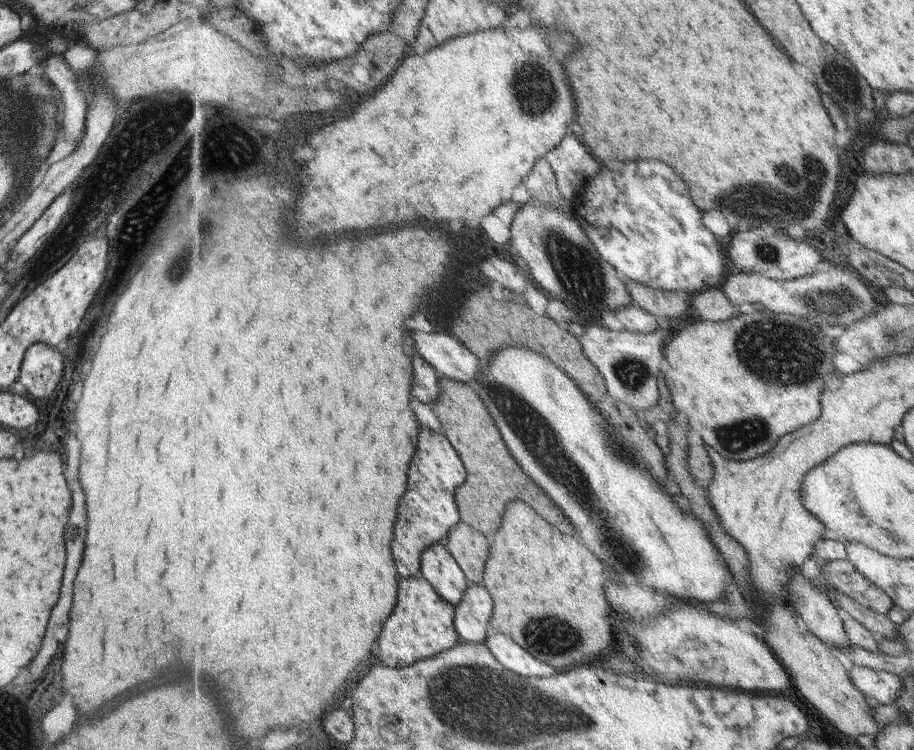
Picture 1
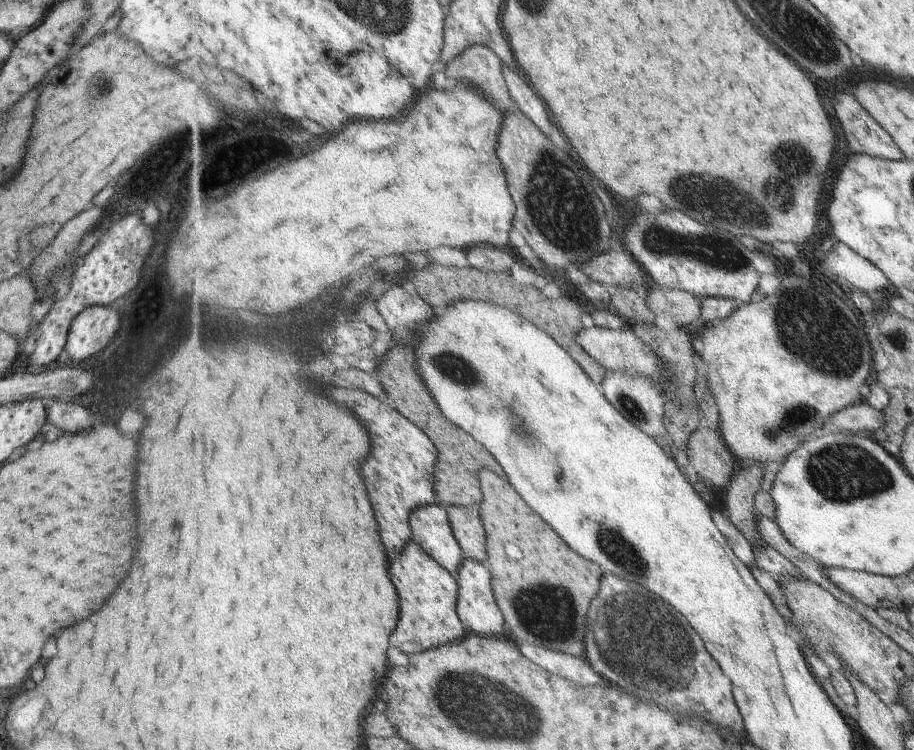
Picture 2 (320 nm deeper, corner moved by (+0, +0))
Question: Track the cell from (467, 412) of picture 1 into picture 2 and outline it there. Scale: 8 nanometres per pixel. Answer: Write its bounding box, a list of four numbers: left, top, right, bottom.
[375,344,505,507]

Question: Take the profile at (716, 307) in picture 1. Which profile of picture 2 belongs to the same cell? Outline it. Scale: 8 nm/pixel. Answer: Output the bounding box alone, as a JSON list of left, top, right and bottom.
[647,284,706,328]

